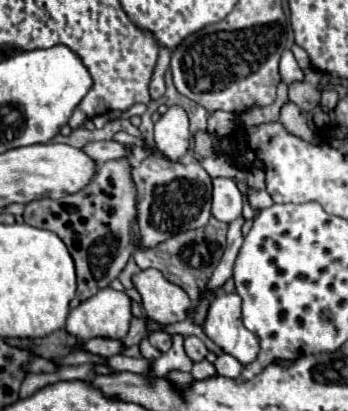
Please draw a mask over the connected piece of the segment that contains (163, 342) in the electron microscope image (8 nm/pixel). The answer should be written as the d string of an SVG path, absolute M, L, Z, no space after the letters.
M154 332L154 334L150 334L148 338L150 338L150 344L152 344L154 348L158 348L160 352L168 352L170 346L172 346L172 336L166 334L166 332Z

